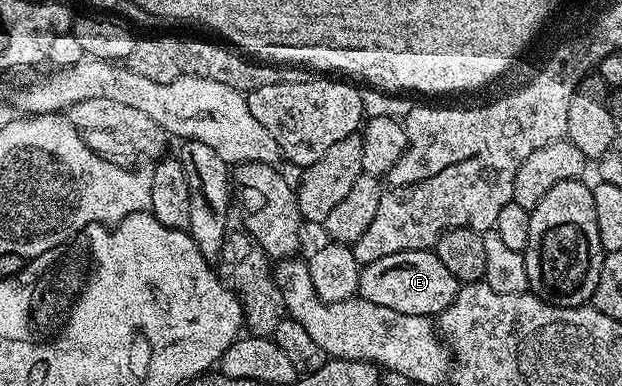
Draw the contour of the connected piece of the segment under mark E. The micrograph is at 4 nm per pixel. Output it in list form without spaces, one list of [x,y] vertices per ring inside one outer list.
[[[434,249],[410,250],[384,256],[362,267],[359,271],[358,297],[381,304],[381,308],[393,308],[393,312],[438,316],[442,310],[449,308],[449,304],[453,304],[460,285],[453,272],[441,264]]]

